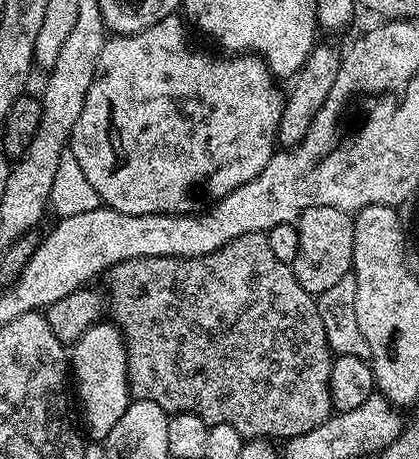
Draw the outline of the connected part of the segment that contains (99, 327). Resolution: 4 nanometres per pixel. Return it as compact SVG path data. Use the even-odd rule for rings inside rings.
M98 323L96 325L91 326L90 329L87 330L85 334L83 334L77 342L72 346L71 349L71 377L75 382L75 397L81 400L81 413L85 416L85 425L84 428L87 430L89 428L90 438L93 439L104 439L105 436L109 434L109 429L111 427L115 427L115 423L119 418L122 417L123 411L125 410L125 406L127 404L127 390L129 387L129 376L127 375L127 355L125 354L125 338L121 336L116 325L112 323Z

